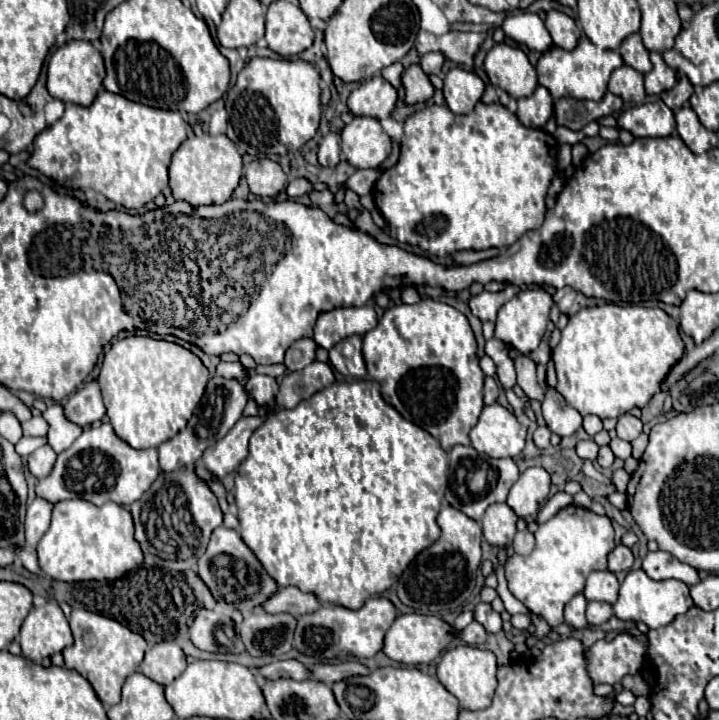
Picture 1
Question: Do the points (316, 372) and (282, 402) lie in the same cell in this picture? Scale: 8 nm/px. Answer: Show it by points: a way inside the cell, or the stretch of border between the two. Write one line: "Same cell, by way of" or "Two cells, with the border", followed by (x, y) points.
Same cell, by way of (297, 383)

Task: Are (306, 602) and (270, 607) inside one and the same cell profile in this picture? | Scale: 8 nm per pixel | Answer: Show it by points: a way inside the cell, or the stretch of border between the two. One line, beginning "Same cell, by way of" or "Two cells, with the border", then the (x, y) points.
Same cell, by way of (288, 599)

